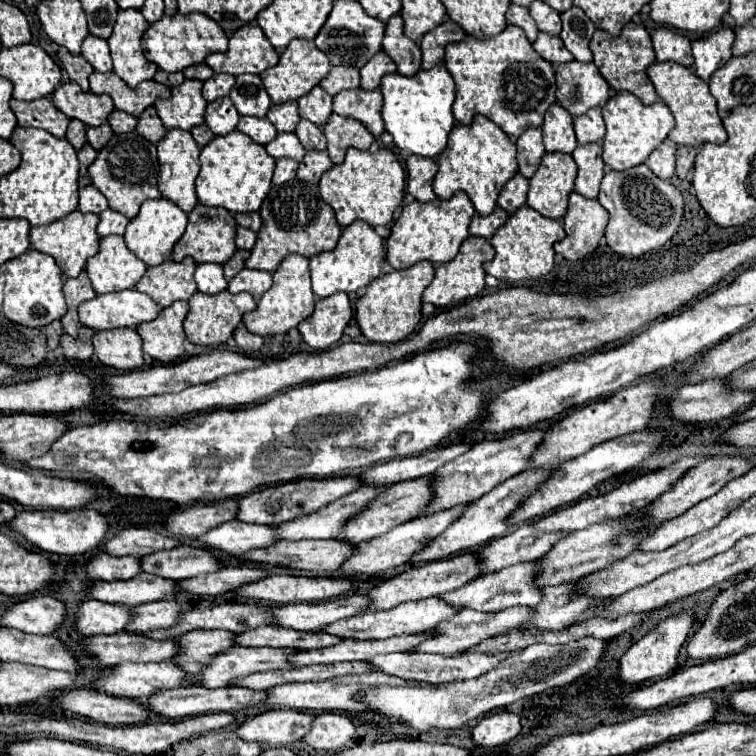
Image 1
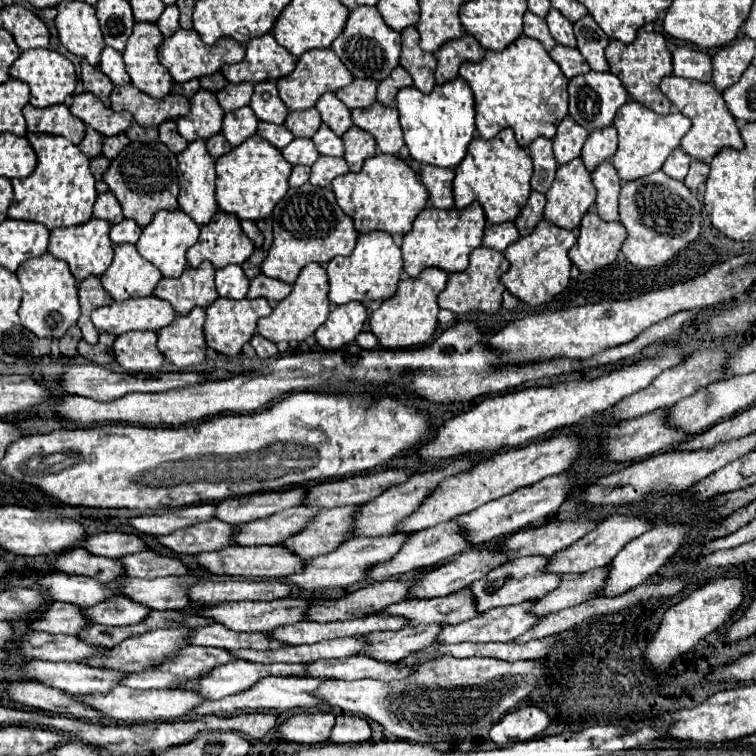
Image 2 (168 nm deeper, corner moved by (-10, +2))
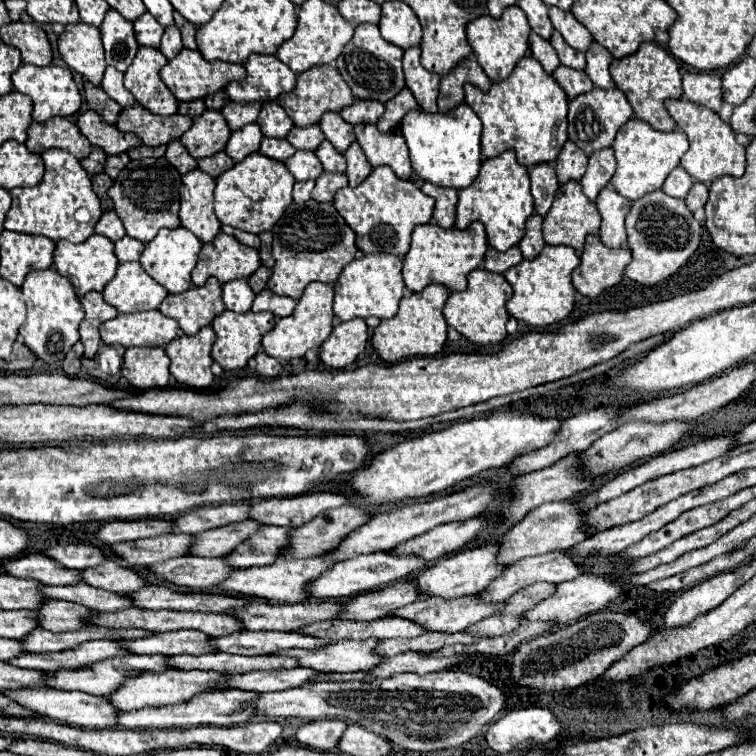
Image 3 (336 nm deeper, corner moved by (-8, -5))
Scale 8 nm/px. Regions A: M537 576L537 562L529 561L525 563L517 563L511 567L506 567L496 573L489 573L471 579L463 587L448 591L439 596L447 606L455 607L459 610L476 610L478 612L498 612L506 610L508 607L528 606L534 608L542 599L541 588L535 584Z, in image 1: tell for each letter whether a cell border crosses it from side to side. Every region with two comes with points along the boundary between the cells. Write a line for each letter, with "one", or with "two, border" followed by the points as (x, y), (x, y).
A: one

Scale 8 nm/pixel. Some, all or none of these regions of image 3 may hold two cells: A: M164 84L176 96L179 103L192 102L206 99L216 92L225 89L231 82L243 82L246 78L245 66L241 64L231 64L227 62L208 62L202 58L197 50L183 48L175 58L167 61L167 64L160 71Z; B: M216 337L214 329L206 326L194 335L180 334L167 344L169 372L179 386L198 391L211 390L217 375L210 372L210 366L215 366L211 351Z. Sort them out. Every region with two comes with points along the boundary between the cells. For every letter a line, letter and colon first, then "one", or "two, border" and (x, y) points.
A: one
B: one

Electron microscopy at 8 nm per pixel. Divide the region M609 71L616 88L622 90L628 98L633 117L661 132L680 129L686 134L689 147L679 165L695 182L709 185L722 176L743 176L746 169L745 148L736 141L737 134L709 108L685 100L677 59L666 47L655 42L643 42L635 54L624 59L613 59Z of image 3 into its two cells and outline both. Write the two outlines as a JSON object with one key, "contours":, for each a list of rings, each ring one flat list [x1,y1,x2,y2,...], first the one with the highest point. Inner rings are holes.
{"contours":[[[643,42,638,51,624,59,613,59,609,66,610,74,616,88,622,90,633,110,633,117,647,122,655,130,673,132,677,129,674,120,665,108,666,99,683,97,682,75,678,69,677,59,666,47,655,42]],[[684,97,666,99,665,108,674,120,677,129,684,132,689,141,689,147,680,160,680,166,688,175,702,184,709,185,722,176,741,178,746,169,744,146,738,144,731,126,723,122,720,116,709,108,688,102]]]}

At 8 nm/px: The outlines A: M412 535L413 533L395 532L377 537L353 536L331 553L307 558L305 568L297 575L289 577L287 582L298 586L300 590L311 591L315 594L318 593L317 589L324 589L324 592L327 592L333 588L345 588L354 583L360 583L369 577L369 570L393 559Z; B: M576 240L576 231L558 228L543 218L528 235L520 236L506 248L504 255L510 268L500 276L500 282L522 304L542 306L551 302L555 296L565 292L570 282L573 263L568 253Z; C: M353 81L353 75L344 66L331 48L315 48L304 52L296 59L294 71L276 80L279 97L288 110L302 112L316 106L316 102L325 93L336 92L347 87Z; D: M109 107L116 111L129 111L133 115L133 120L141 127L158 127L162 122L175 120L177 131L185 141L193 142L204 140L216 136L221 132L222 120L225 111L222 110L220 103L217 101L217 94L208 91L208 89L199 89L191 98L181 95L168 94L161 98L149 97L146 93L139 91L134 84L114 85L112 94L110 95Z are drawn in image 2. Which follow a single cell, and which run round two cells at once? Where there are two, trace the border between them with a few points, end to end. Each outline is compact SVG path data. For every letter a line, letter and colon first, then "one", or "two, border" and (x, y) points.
A: one
B: one
C: one
D: two, border (189, 99), (189, 110), (175, 120)

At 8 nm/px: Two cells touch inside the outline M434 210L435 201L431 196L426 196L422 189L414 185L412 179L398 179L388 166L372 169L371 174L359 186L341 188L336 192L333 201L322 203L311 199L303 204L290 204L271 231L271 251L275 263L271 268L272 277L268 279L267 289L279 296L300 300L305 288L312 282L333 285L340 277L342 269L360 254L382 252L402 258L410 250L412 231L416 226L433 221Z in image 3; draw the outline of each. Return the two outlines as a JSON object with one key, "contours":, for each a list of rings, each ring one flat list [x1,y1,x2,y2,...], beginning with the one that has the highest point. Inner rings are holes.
{"contours":[[[378,166,354,188,345,186,333,198,338,214,356,235,355,244,360,254,382,252,404,257,410,250,411,234,419,225,433,221,435,201,416,187,412,179,395,176,388,166]],[[311,199,303,204,290,204,271,233,275,263,267,289,294,300,300,300,305,288,312,282,333,285,342,269,360,255,355,244,356,235,338,214,333,201,322,203]]]}

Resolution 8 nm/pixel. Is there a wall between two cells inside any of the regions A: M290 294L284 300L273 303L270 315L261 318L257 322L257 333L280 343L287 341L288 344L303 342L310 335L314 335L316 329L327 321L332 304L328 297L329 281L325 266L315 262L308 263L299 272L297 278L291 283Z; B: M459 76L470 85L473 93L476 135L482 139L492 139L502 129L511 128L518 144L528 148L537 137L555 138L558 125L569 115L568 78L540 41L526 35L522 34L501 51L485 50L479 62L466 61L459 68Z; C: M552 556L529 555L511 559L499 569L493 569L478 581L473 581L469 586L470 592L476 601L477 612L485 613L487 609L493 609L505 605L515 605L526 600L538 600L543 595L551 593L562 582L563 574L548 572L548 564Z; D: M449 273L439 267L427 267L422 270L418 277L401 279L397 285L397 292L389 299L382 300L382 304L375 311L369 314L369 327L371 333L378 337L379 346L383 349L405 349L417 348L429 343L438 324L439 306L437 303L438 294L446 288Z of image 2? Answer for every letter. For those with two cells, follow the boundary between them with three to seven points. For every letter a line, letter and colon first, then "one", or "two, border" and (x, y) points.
A: one
B: one
C: one
D: one

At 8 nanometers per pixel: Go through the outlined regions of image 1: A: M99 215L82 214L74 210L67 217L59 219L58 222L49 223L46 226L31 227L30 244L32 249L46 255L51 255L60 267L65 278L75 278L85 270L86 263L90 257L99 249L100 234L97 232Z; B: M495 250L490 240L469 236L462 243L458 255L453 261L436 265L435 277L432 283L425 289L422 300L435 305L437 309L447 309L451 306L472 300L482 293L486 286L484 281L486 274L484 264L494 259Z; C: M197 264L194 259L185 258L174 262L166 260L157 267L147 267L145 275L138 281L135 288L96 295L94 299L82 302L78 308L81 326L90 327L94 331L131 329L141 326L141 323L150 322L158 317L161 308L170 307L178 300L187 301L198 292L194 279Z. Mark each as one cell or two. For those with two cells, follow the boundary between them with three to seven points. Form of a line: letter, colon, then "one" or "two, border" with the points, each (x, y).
A: one
B: one
C: two, border (134, 288), (147, 294), (161, 307)

